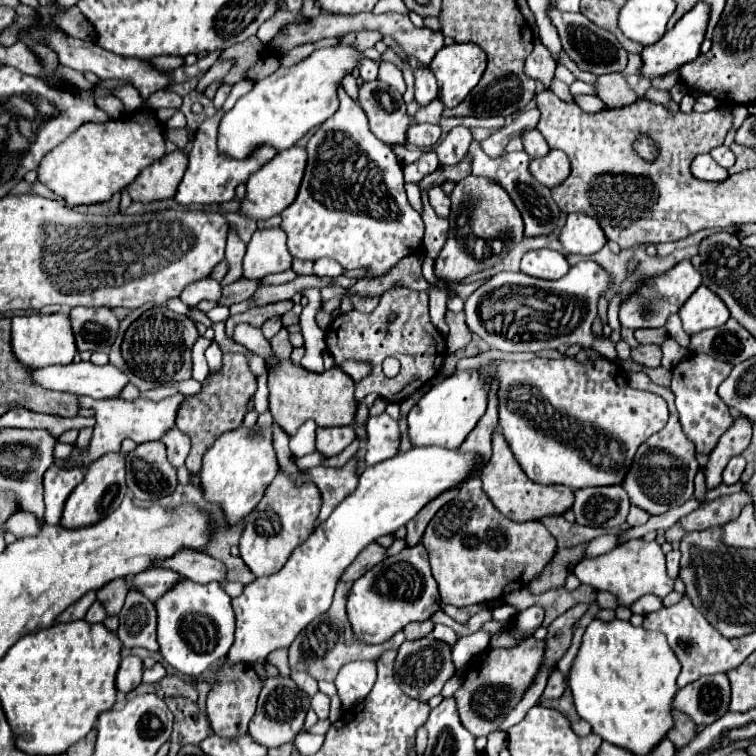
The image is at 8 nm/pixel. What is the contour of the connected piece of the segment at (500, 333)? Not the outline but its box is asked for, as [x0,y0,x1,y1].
[466,261,614,359]

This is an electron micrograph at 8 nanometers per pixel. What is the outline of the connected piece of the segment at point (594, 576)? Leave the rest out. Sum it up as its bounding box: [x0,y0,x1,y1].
[574,539,674,607]

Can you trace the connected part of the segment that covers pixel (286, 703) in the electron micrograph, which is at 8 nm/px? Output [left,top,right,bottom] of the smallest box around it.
[250,677,310,747]

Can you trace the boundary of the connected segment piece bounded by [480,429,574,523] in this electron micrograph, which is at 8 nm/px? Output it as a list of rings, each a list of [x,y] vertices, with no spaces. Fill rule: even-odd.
[[[498,429],[492,435],[492,447],[494,447],[494,453],[492,453],[490,461],[484,465],[480,479],[482,479],[484,493],[488,495],[488,499],[494,503],[494,507],[502,515],[506,515],[512,521],[522,523],[528,519],[540,519],[544,515],[564,513],[566,509],[572,507],[572,495],[574,495],[572,489],[568,489],[564,485],[540,485],[526,477],[526,473],[514,459],[504,435]]]

